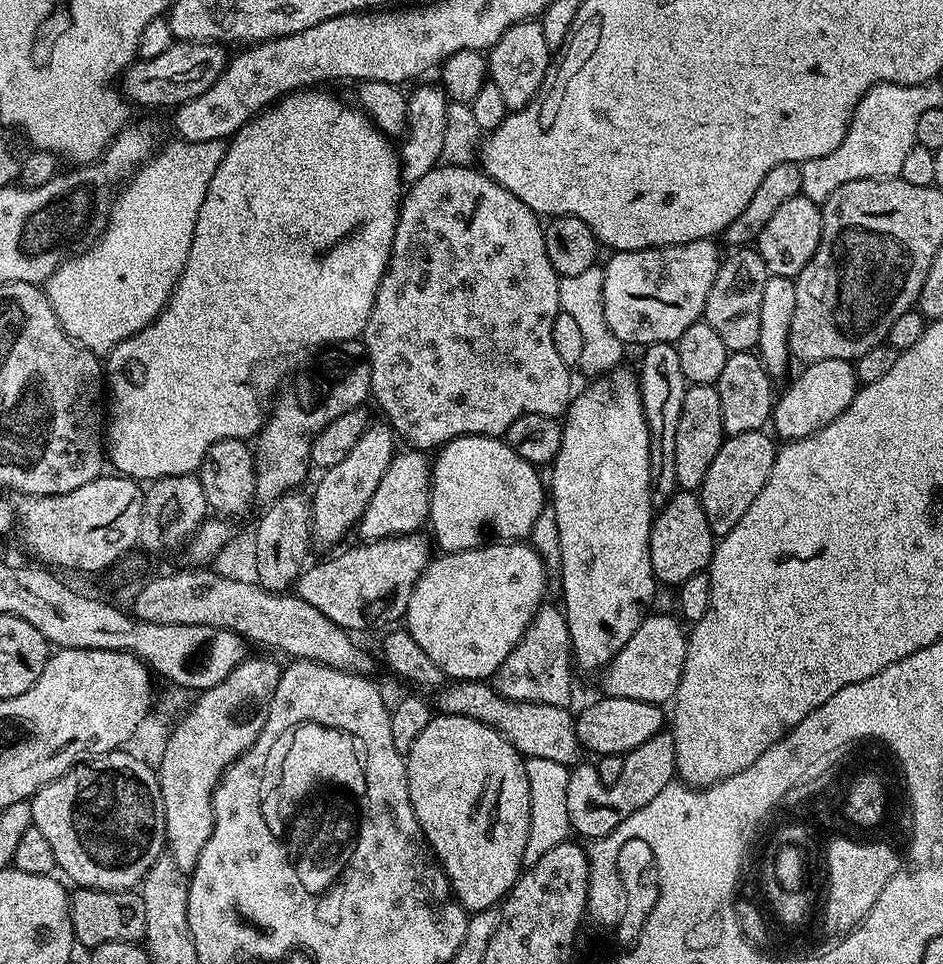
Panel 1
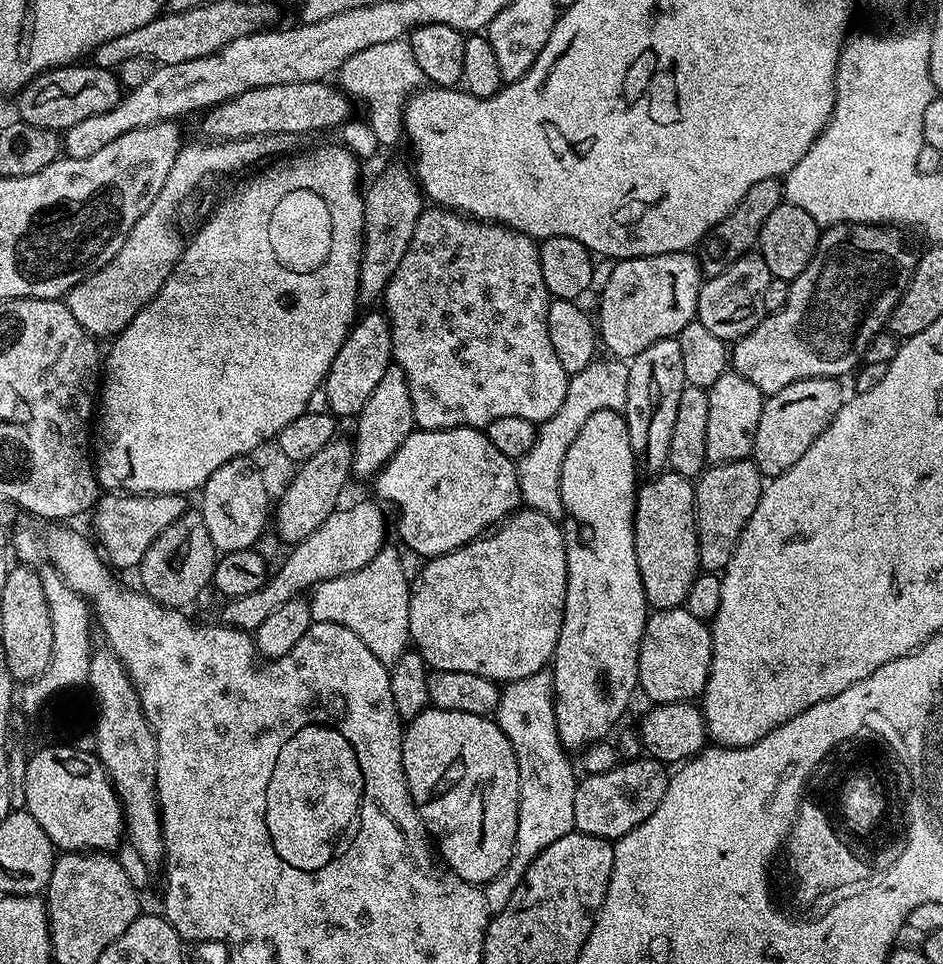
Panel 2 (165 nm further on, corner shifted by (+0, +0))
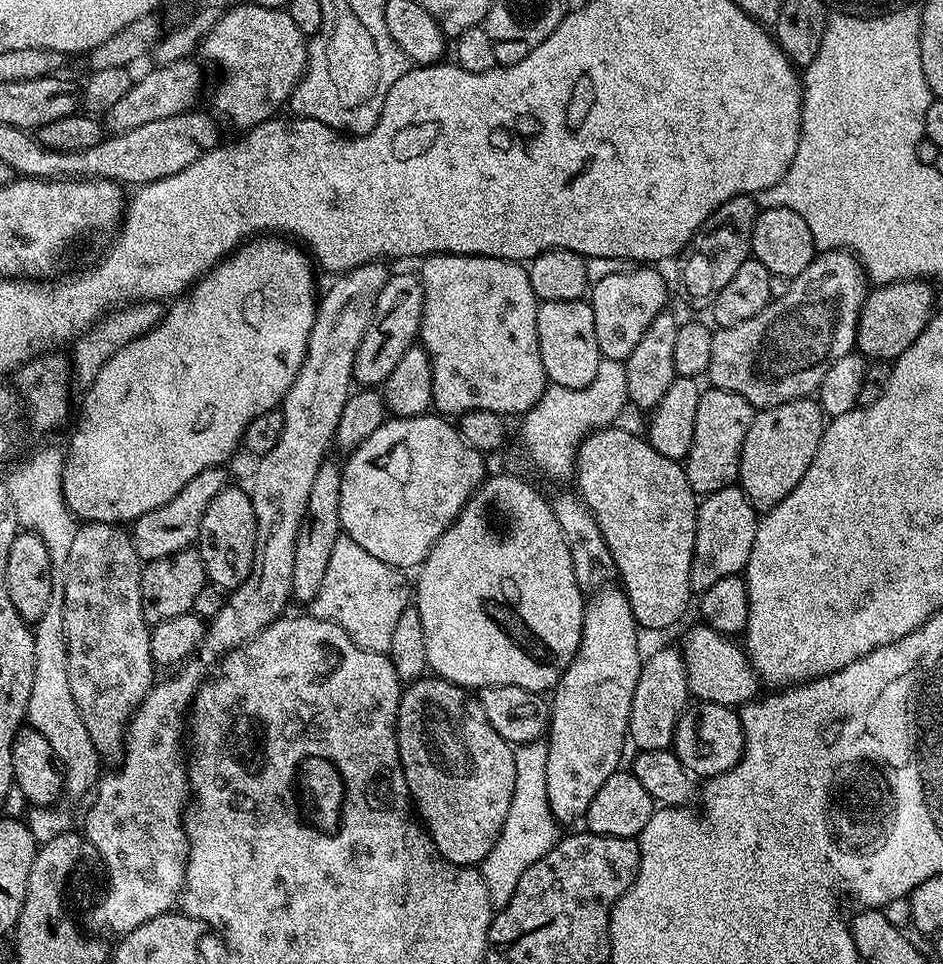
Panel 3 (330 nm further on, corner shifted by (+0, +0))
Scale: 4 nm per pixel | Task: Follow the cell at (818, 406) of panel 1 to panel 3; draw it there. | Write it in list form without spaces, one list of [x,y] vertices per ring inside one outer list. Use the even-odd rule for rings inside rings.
[[[812,398],[791,400],[777,408],[757,411],[750,422],[746,442],[742,442],[738,486],[757,510],[778,506],[806,474],[824,437],[826,413]]]

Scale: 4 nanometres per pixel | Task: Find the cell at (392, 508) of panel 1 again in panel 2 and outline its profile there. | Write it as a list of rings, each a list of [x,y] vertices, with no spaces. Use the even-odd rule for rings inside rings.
[[[360,500],[357,504],[350,505],[349,508],[337,507],[305,540],[298,541],[287,549],[288,557],[281,562],[280,569],[277,572],[275,569],[264,581],[262,587],[254,590],[254,594],[242,594],[225,599],[224,605],[220,608],[219,623],[230,628],[238,628],[241,632],[255,633],[256,628],[262,626],[262,622],[266,622],[266,618],[270,618],[270,614],[274,614],[274,610],[278,610],[278,606],[286,606],[286,602],[297,599],[304,594],[304,591],[307,593],[328,579],[350,574],[352,571],[361,570],[362,566],[366,566],[378,554],[378,550],[382,550],[386,546],[383,512],[385,509],[379,503],[369,500]]]

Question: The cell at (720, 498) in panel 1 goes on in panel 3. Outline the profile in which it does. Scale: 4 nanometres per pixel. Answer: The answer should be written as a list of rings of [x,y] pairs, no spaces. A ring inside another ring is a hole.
[[[729,486],[712,492],[699,501],[696,510],[694,558],[690,566],[690,586],[693,593],[705,592],[720,579],[743,573],[748,567],[750,550],[754,550],[757,523],[757,509],[752,507],[739,486]]]

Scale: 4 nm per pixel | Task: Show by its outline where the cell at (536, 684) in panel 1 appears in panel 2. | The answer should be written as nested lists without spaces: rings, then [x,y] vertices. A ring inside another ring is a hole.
[[[545,670],[538,674],[530,674],[530,678],[521,680],[509,680],[503,685],[500,701],[494,713],[494,719],[498,727],[506,734],[510,746],[514,746],[514,758],[518,758],[518,782],[520,783],[520,801],[518,802],[518,834],[516,835],[516,845],[514,846],[514,856],[502,870],[490,881],[483,885],[482,891],[486,898],[486,906],[489,913],[495,914],[504,909],[506,902],[510,902],[510,894],[522,882],[530,862],[550,846],[550,842],[558,842],[566,834],[570,834],[575,829],[574,822],[574,794],[578,783],[578,775],[572,769],[572,764],[568,761],[569,753],[564,747],[564,743],[558,738],[556,729],[556,715],[554,714],[555,696],[552,695],[552,673]]]

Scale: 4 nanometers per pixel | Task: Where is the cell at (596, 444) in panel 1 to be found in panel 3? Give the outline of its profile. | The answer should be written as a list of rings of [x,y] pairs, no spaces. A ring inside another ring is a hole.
[[[601,587],[599,592],[591,593],[584,605],[584,625],[580,635],[580,645],[570,666],[556,684],[550,700],[550,737],[547,741],[546,794],[550,802],[552,817],[561,825],[583,821],[588,815],[594,794],[602,790],[602,782],[610,778],[621,767],[620,755],[629,739],[631,699],[638,684],[642,655],[640,656],[640,636],[630,602],[619,587]]]

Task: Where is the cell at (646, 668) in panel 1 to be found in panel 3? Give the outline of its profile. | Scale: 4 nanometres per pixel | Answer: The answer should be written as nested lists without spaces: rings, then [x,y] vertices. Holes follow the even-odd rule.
[[[703,622],[697,625],[697,628],[692,628],[685,634],[684,646],[682,645],[689,693],[697,701],[706,704],[743,706],[749,703],[755,697],[752,695],[756,692],[758,677],[743,647],[735,639],[715,632]]]

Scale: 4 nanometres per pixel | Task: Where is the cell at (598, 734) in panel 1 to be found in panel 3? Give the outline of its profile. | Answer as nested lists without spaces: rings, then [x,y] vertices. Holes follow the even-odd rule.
[[[693,703],[679,716],[671,747],[693,777],[711,778],[729,772],[740,760],[744,752],[744,731],[740,717],[727,704]]]

